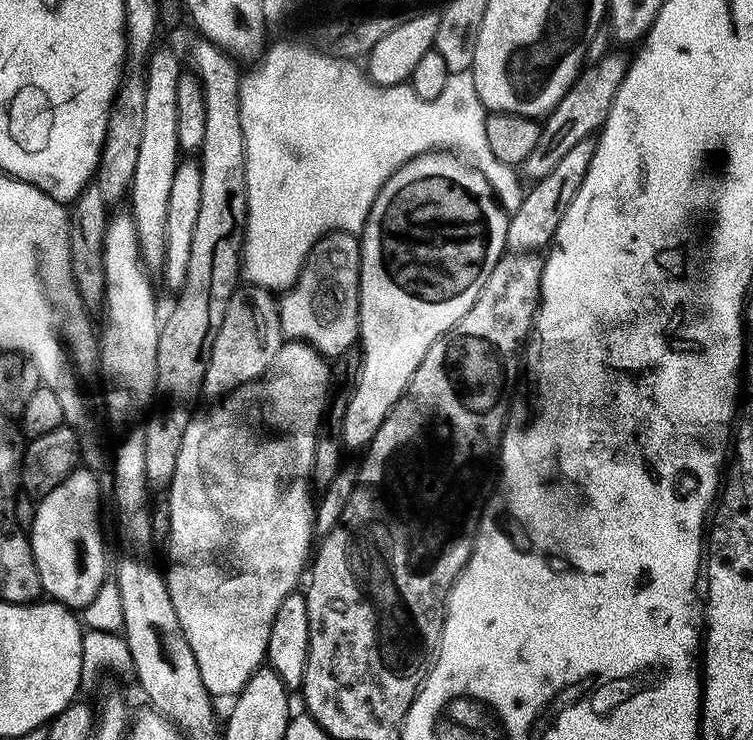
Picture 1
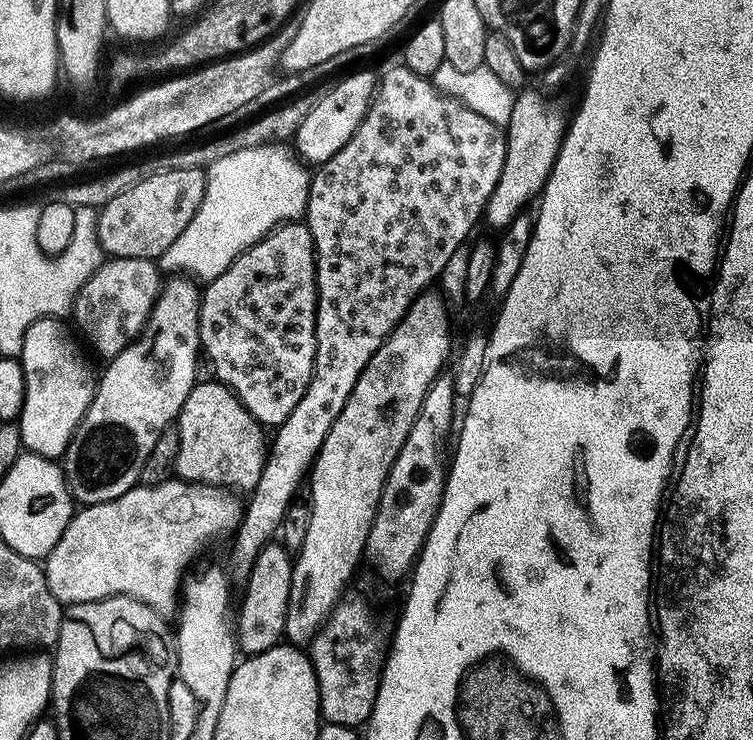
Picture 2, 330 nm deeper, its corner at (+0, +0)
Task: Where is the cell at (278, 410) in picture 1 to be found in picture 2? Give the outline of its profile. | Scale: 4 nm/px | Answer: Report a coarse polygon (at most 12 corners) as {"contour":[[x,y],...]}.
{"contour":[[173,478],[81,507],[46,558],[61,605],[175,617],[242,500]]}

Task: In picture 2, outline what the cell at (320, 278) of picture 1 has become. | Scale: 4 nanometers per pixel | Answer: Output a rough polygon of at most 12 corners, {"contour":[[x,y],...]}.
{"contour":[[307,223],[250,246],[200,298],[200,351],[261,426],[316,357]]}

